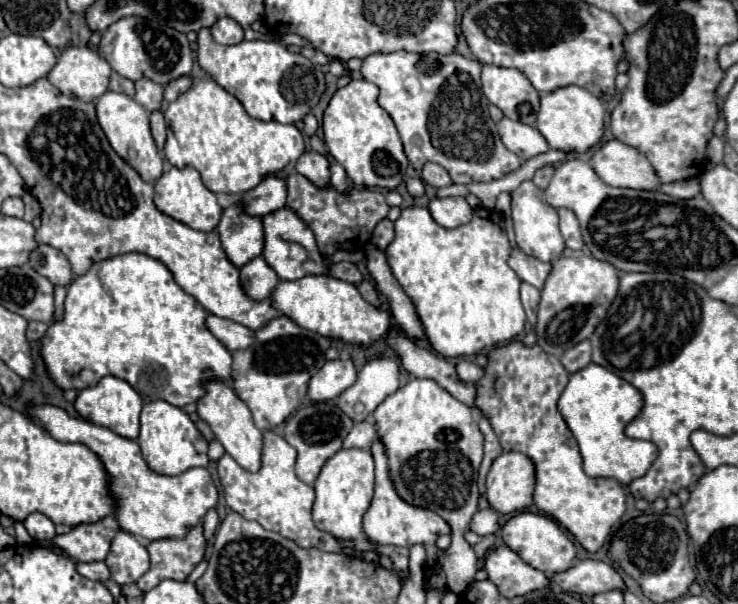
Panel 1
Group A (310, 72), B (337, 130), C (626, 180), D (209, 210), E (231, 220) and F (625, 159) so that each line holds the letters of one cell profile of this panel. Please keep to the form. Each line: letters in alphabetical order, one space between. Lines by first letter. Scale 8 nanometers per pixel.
A
B
C F
D
E

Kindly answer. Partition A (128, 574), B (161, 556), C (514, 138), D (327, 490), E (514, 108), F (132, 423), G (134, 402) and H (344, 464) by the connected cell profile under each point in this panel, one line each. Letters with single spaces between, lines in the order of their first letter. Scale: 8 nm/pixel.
A
B
C
D H
E
F G

